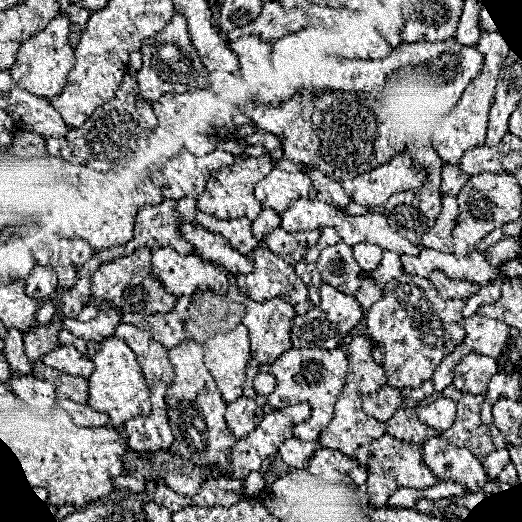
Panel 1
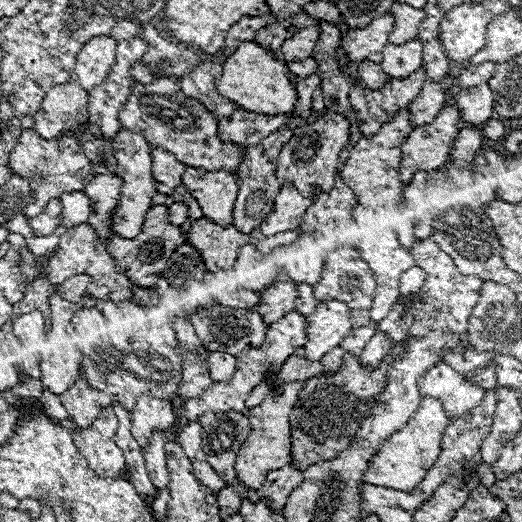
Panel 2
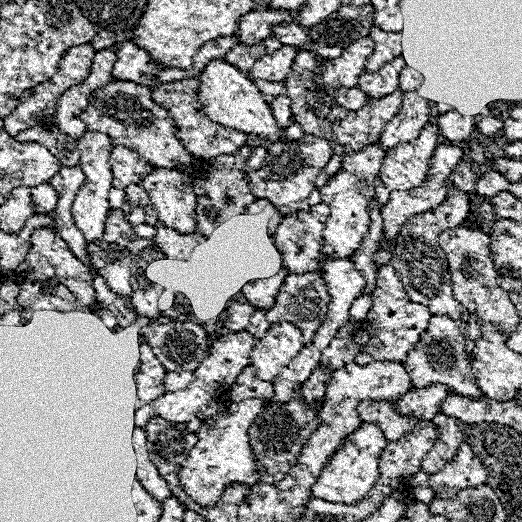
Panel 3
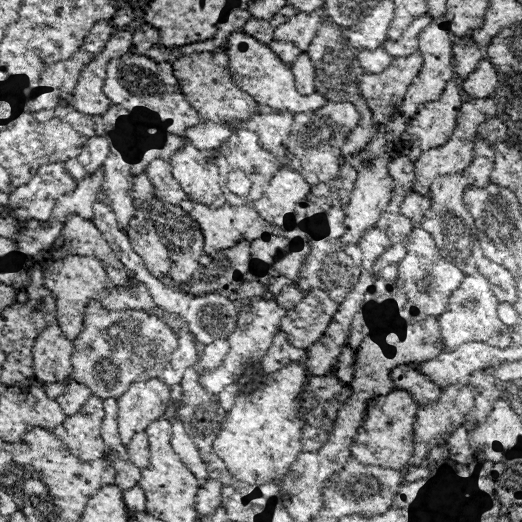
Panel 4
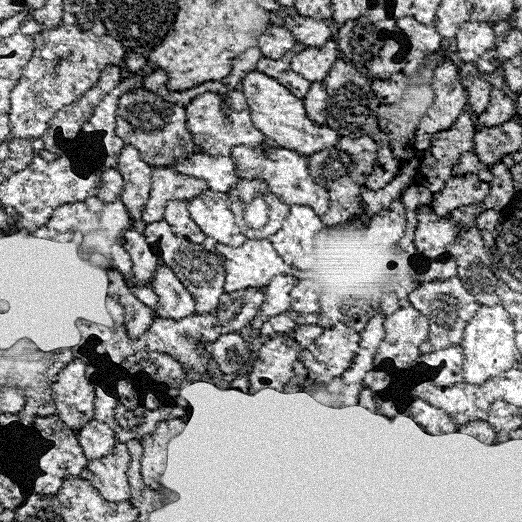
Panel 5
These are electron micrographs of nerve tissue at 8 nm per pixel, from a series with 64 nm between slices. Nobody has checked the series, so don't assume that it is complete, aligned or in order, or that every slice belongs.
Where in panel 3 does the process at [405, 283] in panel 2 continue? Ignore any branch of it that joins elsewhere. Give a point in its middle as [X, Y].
[361, 308]

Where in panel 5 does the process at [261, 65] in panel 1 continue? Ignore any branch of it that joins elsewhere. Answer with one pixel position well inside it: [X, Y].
[439, 425]

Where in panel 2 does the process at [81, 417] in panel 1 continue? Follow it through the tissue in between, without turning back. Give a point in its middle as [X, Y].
[245, 30]

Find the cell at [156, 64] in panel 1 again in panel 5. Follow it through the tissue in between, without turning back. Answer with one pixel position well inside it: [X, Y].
[489, 349]

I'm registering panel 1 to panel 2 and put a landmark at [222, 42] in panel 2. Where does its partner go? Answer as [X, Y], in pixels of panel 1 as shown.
[109, 427]

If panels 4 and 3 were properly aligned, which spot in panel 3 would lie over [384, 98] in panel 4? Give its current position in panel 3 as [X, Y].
[362, 134]

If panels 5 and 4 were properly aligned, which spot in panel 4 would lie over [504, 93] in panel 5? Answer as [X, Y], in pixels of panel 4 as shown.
[492, 63]

